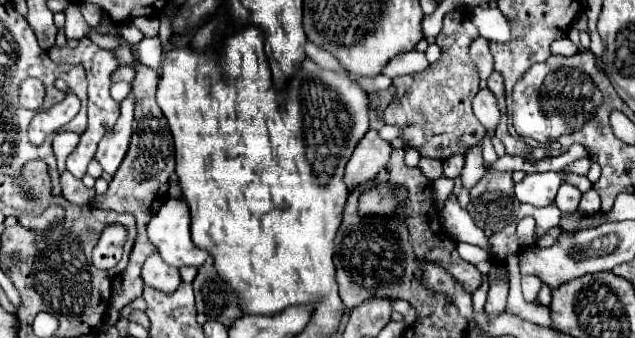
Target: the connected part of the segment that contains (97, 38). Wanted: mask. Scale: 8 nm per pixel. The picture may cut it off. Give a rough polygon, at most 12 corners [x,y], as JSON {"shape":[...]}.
{"shape":[[90,29],[88,38],[99,47],[115,50],[120,38],[110,35],[99,35]]}

